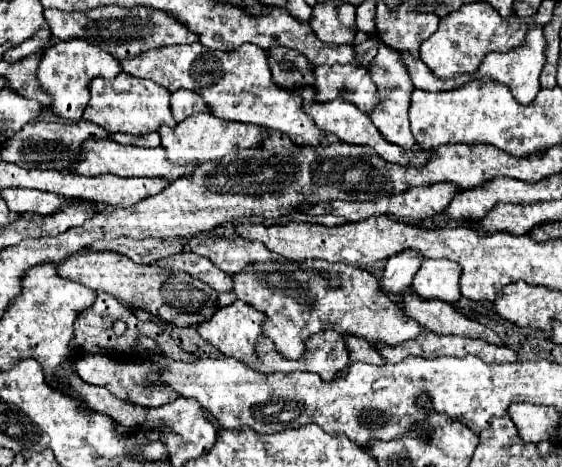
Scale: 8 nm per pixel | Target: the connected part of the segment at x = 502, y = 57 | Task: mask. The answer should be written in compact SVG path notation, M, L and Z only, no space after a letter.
M530 26L528 28L528 34L526 34L526 40L524 44L508 50L508 52L492 52L492 54L486 54L486 58L482 60L478 72L476 72L476 78L492 78L496 82L502 82L506 84L514 98L518 98L520 104L530 104L538 90L540 90L540 72L546 64L546 38L544 38L544 28L542 26Z

